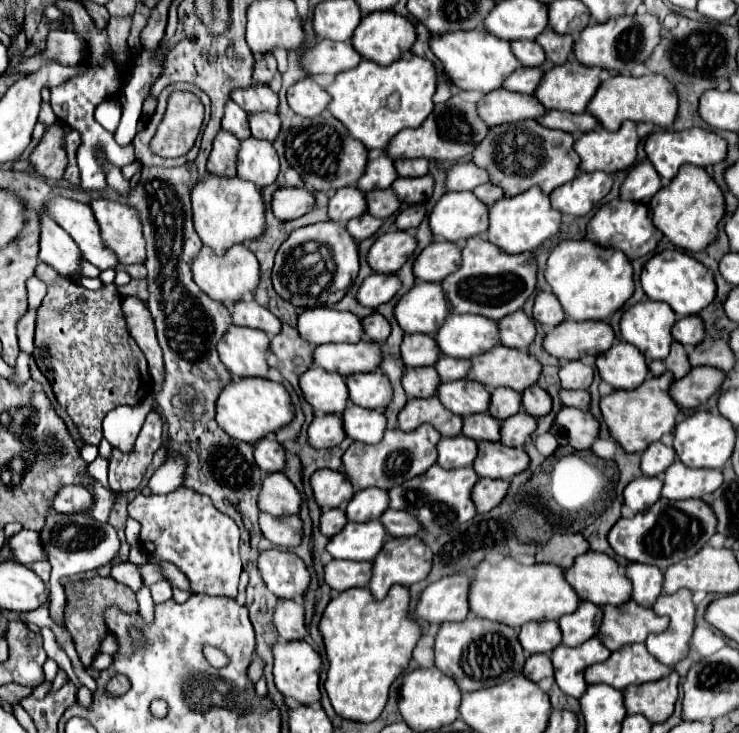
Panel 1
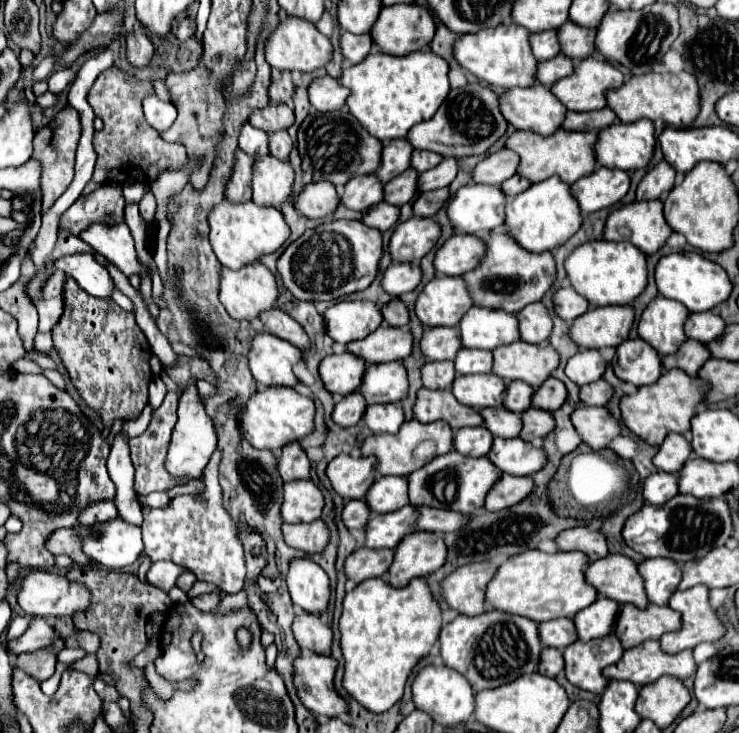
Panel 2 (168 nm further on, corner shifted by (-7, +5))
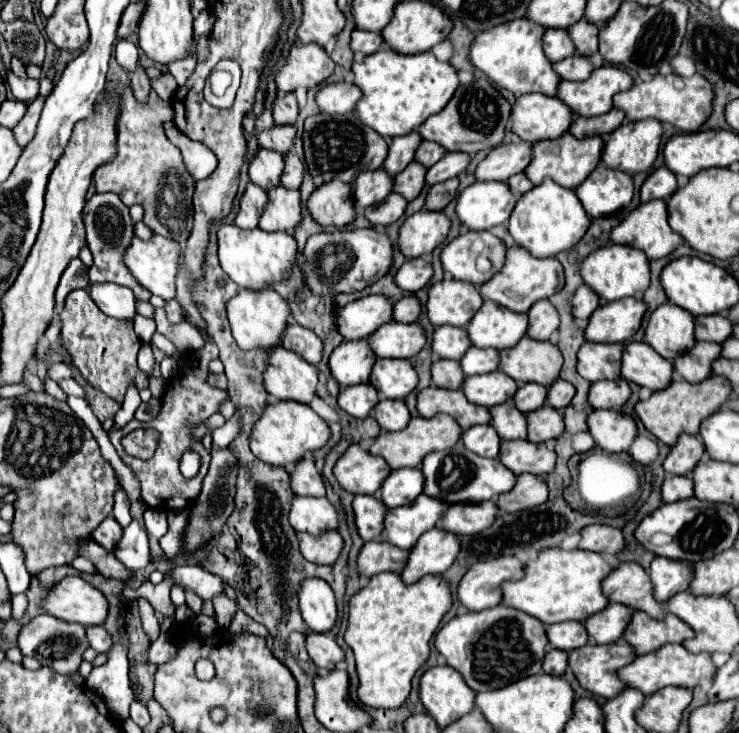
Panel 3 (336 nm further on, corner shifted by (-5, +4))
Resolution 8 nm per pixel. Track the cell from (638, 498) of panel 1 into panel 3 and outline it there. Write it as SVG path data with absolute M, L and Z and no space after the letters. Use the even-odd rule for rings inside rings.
M667 475L665 483L661 487L661 495L663 495L665 503L689 499L689 497L693 497L693 479L689 475L685 475L685 477Z

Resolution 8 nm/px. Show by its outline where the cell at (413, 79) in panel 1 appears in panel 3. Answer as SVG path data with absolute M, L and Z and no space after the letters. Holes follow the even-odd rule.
M383 47L377 53L363 57L361 61L355 61L353 73L355 73L355 85L363 91L363 99L357 103L359 119L371 129L375 129L381 137L397 137L415 131L429 115L439 113L451 101L455 89L459 87L455 67L439 61L431 51L417 55L401 55L389 47Z

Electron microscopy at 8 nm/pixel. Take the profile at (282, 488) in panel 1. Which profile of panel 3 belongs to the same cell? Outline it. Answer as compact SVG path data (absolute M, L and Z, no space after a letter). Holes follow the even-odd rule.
M295 497L289 521L295 531L303 531L313 537L339 529L337 509L327 497Z

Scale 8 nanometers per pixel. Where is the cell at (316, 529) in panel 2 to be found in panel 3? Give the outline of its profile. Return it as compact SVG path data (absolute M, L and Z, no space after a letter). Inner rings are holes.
M329 531L321 537L311 537L305 533L297 533L301 553L307 561L317 565L333 565L343 549L343 537L337 531Z

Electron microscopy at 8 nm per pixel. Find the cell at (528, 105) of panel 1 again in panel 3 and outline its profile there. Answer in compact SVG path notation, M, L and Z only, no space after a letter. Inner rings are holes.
M527 93L517 99L511 111L511 129L523 141L535 143L561 137L569 131L573 119L573 111L561 99L545 97L543 93Z

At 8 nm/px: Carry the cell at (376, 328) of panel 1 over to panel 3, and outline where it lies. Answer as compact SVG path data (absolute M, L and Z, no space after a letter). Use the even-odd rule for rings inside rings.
M411 295L411 297L403 297L395 303L393 319L399 323L413 323L413 321L417 321L419 313L421 313L421 303L415 295Z

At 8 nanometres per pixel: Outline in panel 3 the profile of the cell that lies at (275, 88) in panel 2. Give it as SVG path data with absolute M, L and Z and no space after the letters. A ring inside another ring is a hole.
M281 95L275 99L275 105L273 105L273 119L275 119L275 125L293 125L295 119L299 115L299 107L297 107L297 101L295 101L295 95Z

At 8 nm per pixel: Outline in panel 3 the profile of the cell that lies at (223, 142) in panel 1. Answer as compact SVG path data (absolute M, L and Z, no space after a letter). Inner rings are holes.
M249 183L241 197L241 207L239 207L235 225L241 229L257 227L261 211L265 209L265 199L267 199L267 193L263 189L259 189L255 183Z

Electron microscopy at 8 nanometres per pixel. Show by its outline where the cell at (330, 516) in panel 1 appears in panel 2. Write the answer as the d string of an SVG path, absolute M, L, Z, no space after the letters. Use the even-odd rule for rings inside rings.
M349 500L341 512L341 518L349 530L365 528L369 520L369 506L363 500Z

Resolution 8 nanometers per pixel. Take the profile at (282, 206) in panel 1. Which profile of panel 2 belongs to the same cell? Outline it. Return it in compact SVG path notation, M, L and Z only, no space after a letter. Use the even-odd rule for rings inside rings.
M311 182L295 198L295 208L305 218L323 218L331 214L339 204L335 186L331 182Z

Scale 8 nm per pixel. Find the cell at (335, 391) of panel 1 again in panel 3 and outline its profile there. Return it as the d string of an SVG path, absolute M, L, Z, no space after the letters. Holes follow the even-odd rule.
M367 339L343 341L329 357L329 369L341 387L359 385L369 381L375 361L377 355L373 355Z

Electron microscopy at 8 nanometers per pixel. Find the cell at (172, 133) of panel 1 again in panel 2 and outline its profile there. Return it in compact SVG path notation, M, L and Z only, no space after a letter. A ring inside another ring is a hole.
M109 68L109 70L105 70L105 72L101 72L97 76L95 84L91 86L91 90L87 94L87 101L95 115L100 117L104 123L101 132L95 132L95 136L93 136L93 146L95 146L95 152L97 152L97 164L95 164L95 172L93 172L93 182L97 182L97 184L105 184L107 180L111 180L111 182L125 182L125 180L151 182L163 170L177 170L187 160L187 152L185 152L183 144L163 140L159 132L151 130L151 126L145 122L143 110L141 110L141 100L143 100L143 96L147 96L151 92L154 92L152 84L145 82L145 80L125 78L115 68Z

